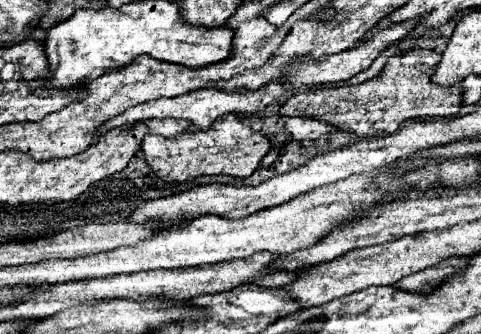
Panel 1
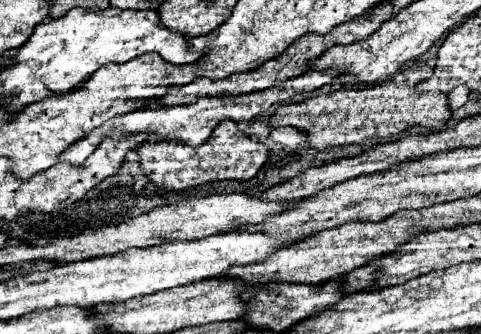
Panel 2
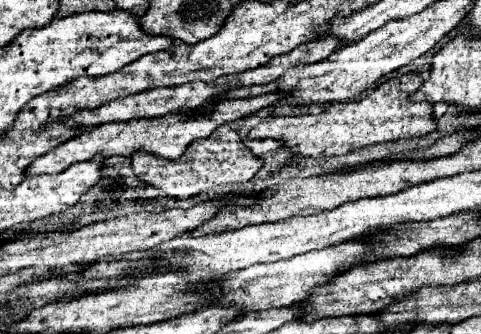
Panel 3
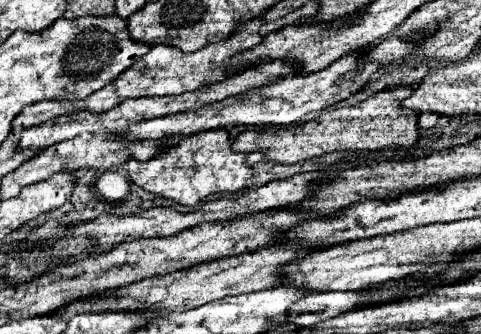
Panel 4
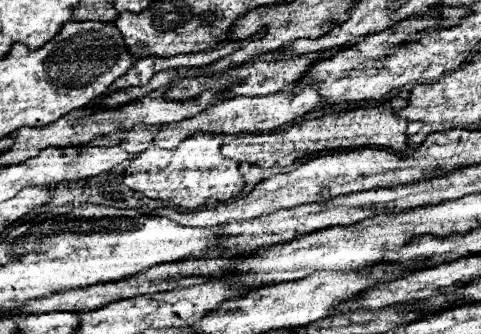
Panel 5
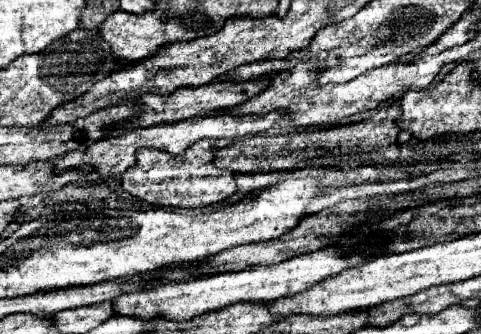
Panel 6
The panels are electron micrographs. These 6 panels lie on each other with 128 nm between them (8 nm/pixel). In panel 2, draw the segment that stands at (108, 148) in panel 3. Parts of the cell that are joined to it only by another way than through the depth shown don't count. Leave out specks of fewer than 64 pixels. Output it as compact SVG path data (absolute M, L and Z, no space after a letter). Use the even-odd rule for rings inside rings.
M306 72L298 78L286 80L274 88L268 90L260 90L260 92L250 92L250 94L240 94L240 96L206 96L200 98L196 104L186 104L186 106L168 106L168 108L142 108L142 110L134 110L128 112L124 116L116 116L116 120L108 120L108 124L102 124L100 128L94 128L90 134L86 134L80 142L72 144L66 152L62 152L58 156L58 162L70 162L70 164L80 164L82 160L86 160L104 138L124 138L128 134L150 134L158 140L174 140L174 142L184 142L188 146L200 146L204 144L212 130L222 122L222 120L234 120L234 122L248 122L254 116L258 116L260 112L268 110L274 104L282 104L288 102L290 98L294 98L296 94L302 92L312 92L324 84L332 84L332 80L336 78L336 72Z

